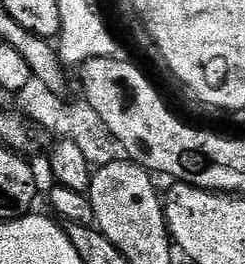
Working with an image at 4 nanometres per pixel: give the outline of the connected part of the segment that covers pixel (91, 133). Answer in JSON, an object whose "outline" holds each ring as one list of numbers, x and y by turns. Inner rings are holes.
{"outline":[[31,77,26,86,17,94,18,110,32,124,35,124,55,135,63,134,66,137,73,138,78,147,85,154,86,162,93,169,101,166,107,166,109,163,118,160,119,148,114,137,112,137,109,127,101,120,101,115,92,109,92,105,85,99,80,103,75,103,71,108,64,107,64,98,57,93,53,93,41,79],[63,129,63,131,61,131]]}

